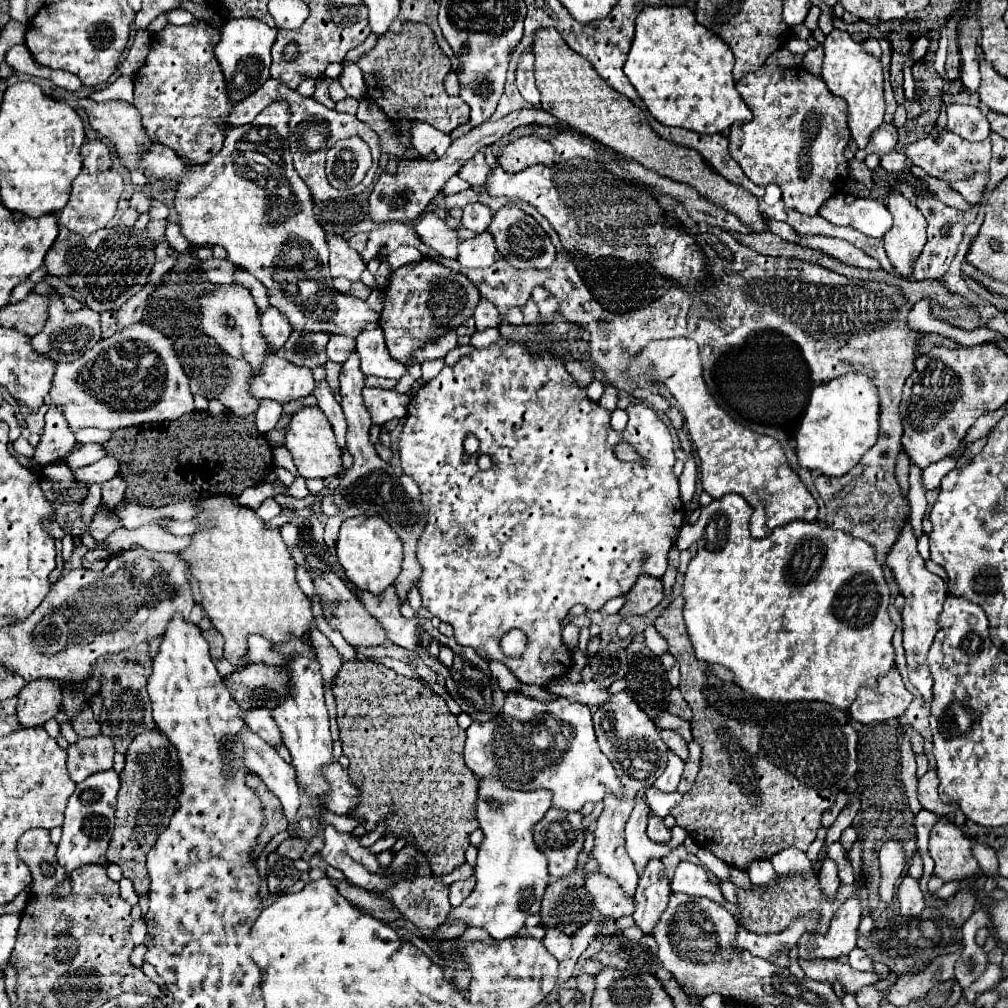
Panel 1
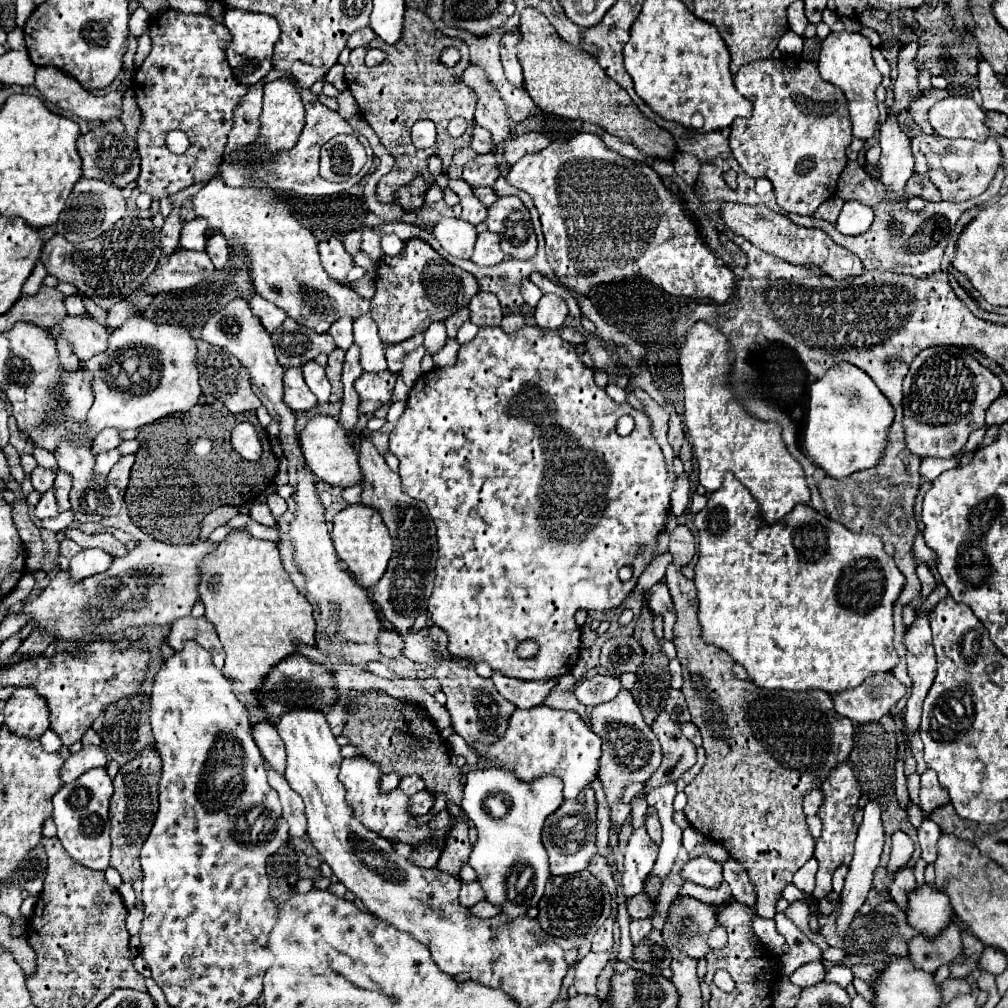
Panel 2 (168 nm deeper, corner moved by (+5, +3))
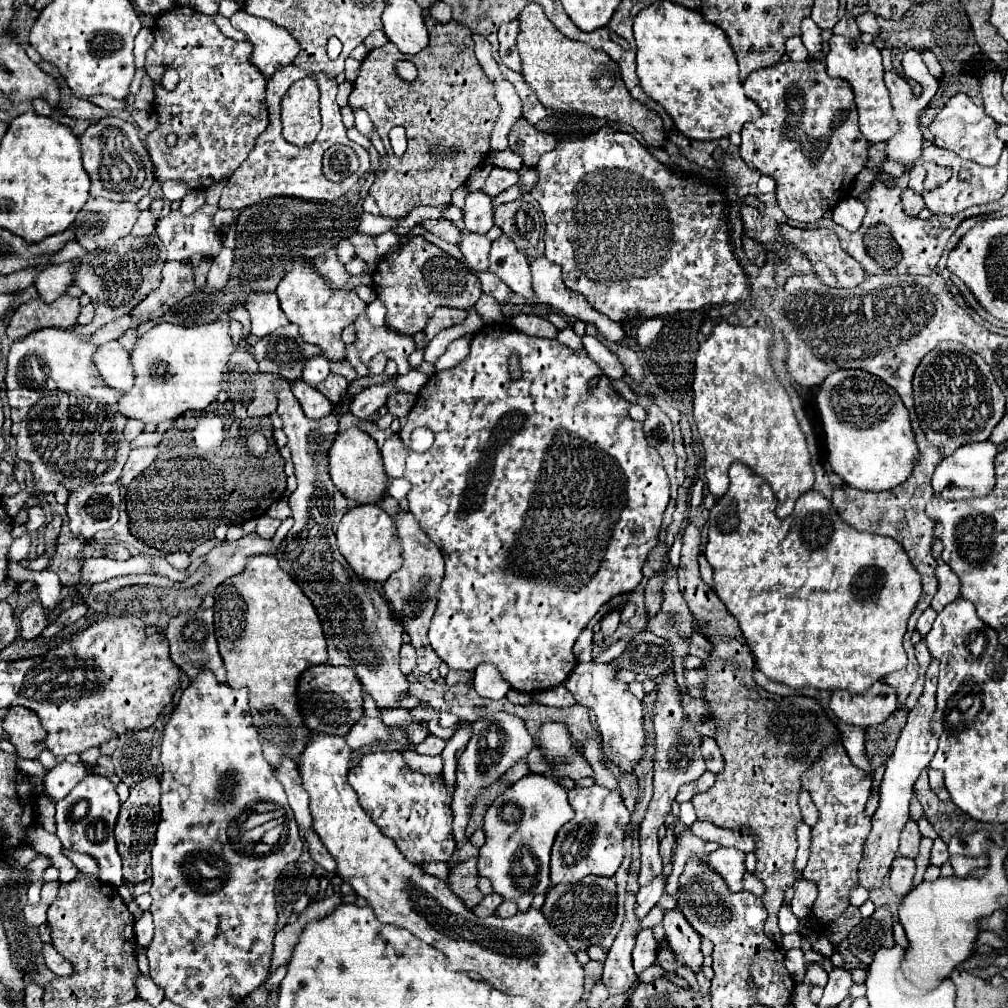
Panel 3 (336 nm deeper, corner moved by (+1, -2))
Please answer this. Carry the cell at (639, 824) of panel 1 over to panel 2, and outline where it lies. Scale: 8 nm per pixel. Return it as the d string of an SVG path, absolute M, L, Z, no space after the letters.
M644 826L632 830L632 836L626 844L624 874L622 874L626 898L642 892L642 884L656 862L656 852L658 852L658 846L648 836Z

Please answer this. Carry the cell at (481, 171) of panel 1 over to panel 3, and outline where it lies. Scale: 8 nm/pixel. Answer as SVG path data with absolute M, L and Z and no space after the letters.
M494 167L492 171L490 171L490 177L488 177L488 181L486 181L486 185L484 185L484 193L488 193L490 197L496 197L496 195L500 195L502 191L506 191L508 187L512 187L512 185L516 185L518 183L518 179L520 179L520 175L516 173L516 171L504 171L504 169L498 169L498 167Z

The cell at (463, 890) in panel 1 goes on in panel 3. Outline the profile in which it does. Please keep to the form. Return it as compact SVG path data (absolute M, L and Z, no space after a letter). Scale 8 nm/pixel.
M490 893L490 895L486 895L486 897L480 901L480 905L476 905L474 913L476 913L478 917L490 917L490 915L496 913L496 909L498 909L498 905L500 905L502 901L504 901L504 899L502 899L498 893Z

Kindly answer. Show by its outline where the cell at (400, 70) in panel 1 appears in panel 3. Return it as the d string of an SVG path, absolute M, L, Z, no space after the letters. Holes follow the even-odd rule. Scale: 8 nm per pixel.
M426 15L424 19L426 19L428 33L430 33L428 47L416 55L398 53L394 45L390 45L392 51L386 51L386 47L370 51L368 57L362 61L362 69L358 73L358 79L354 81L354 91L350 93L350 99L348 99L350 109L364 109L370 115L386 147L388 167L374 181L370 195L378 203L380 213L392 219L402 219L420 205L432 205L432 207L448 205L452 191L464 185L472 169L486 161L488 151L490 151L488 141L490 141L492 125L500 115L500 105L494 97L494 83L484 75L478 59L474 57L472 31L466 25L456 23L456 21L438 23L430 15ZM396 61L414 63L418 69L418 77L414 81L404 81L396 73ZM396 125L402 125L408 137L408 151L400 159L392 153L392 147L388 141L388 131Z

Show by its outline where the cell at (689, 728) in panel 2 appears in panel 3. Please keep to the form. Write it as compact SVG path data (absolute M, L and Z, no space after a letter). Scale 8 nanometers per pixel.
M704 737L702 741L702 755L706 759L706 765L708 765L708 771L712 773L720 773L724 769L724 759L722 759L722 753L720 753L720 747L714 739L710 737Z

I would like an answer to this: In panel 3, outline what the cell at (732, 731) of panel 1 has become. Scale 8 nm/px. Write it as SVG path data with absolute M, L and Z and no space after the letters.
M688 523L682 533L682 559L678 569L680 591L696 619L704 625L706 637L712 639L714 651L710 663L704 665L708 673L706 701L716 721L716 741L722 749L726 767L716 775L716 783L692 797L698 819L706 819L722 829L736 829L748 825L756 835L756 877L766 885L762 897L768 909L764 933L770 941L780 945L782 931L778 929L778 911L784 903L784 889L796 883L794 855L796 855L796 825L802 821L798 807L800 775L818 761L820 751L836 741L836 727L812 697L780 697L758 687L752 671L754 659L742 639L734 617L716 597L716 593L700 579L698 571L700 531Z

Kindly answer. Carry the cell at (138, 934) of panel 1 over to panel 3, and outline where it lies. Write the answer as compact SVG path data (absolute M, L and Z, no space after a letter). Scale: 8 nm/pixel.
M144 913L144 917L140 921L136 921L136 943L142 947L148 947L154 935L154 925L152 925L152 915Z

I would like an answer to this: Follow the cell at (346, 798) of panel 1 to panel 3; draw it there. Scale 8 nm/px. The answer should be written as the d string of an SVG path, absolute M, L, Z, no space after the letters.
M376 751L364 755L360 765L350 769L348 779L362 809L372 817L382 835L396 841L410 863L450 861L456 843L452 841L452 791L446 787L444 775L424 775L408 769L402 751Z

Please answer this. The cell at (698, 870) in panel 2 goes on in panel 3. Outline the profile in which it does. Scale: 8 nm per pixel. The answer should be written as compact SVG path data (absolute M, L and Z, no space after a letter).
M720 847L718 851L708 855L708 865L712 865L712 869L716 869L716 873L724 877L724 881L728 881L728 887L732 891L742 891L742 879L746 873L744 859L744 851L738 851L736 847Z

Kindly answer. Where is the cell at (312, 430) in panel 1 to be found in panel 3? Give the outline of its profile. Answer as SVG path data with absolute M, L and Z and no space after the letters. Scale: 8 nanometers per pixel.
M352 427L346 433L338 433L338 437L336 437L336 441L330 449L328 461L330 461L328 467L330 467L332 481L344 497L352 499L358 505L368 505L368 503L380 503L382 501L382 497L388 489L388 475L386 475L384 465L382 465L380 449L370 435L366 435L358 427Z

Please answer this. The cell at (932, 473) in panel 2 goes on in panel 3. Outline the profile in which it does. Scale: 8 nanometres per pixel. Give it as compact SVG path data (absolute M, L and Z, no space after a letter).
M968 443L964 447L958 447L952 455L944 457L942 463L936 467L932 475L932 489L942 499L974 499L988 495L994 489L996 477L994 477L994 457L998 455L998 449L994 443Z

